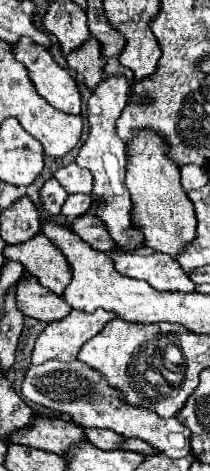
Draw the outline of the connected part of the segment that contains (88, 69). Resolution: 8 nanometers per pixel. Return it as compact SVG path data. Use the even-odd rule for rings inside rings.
M89 35L87 41L81 47L73 49L67 57L69 67L75 69L83 77L89 89L95 89L97 83L103 79L101 71L105 65L105 57L101 51L103 51L101 43L93 35Z

